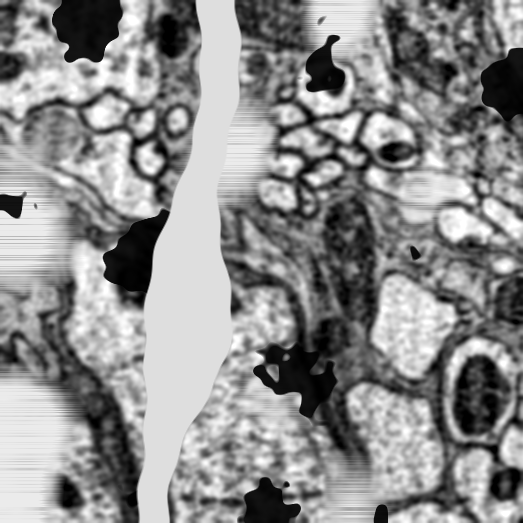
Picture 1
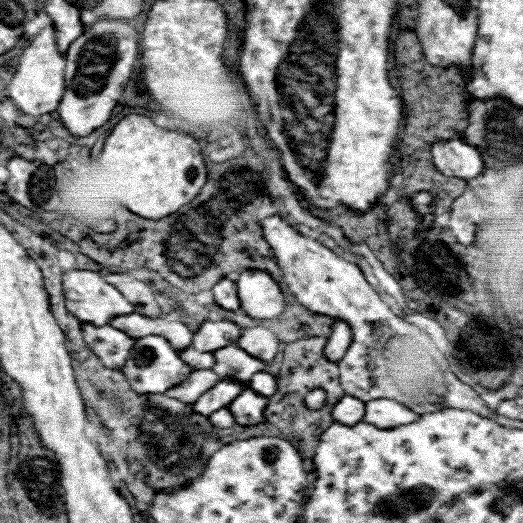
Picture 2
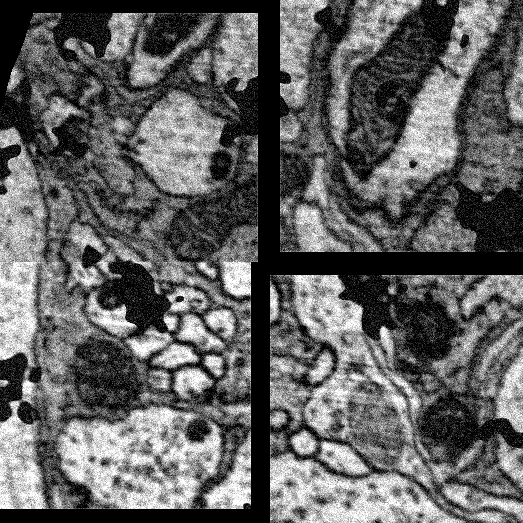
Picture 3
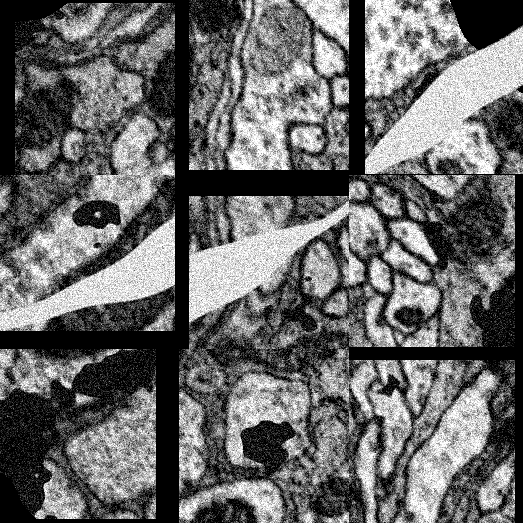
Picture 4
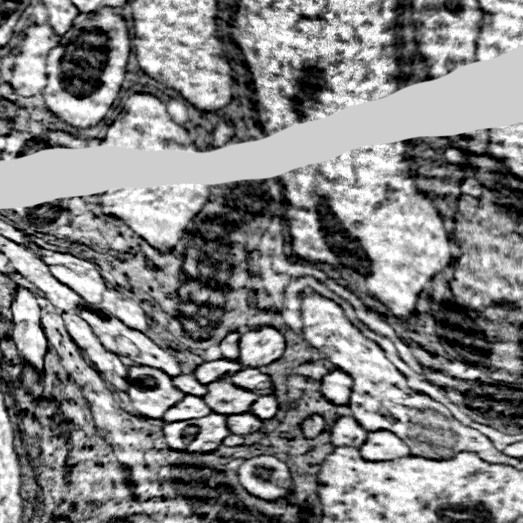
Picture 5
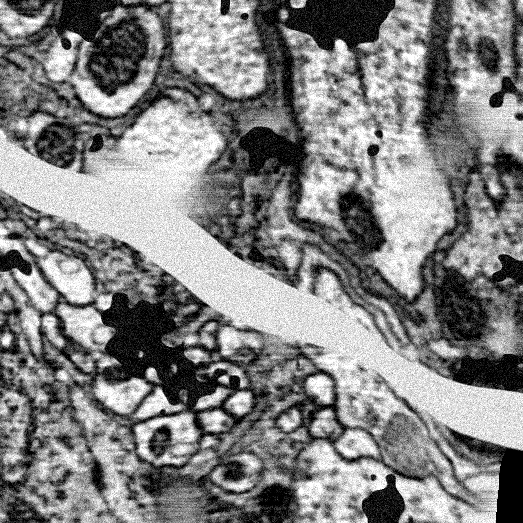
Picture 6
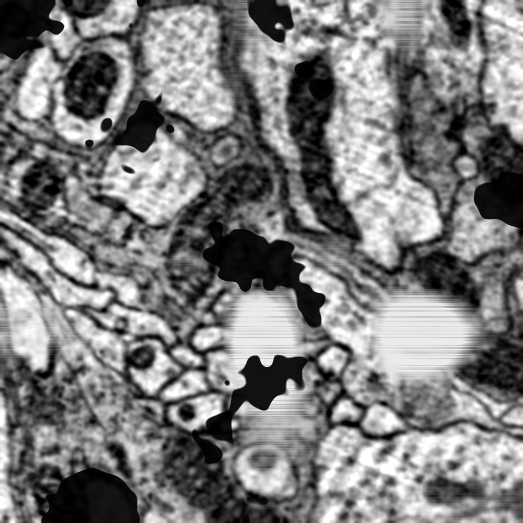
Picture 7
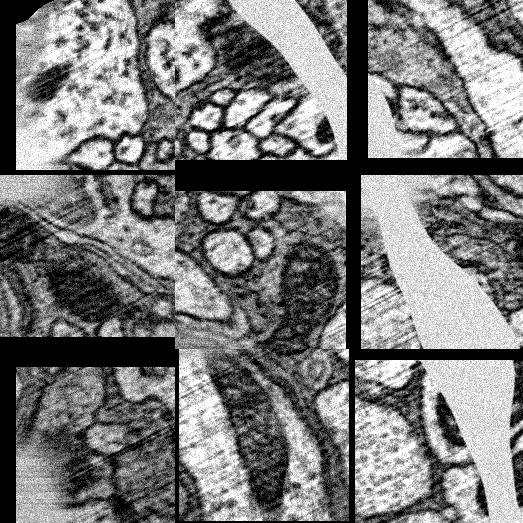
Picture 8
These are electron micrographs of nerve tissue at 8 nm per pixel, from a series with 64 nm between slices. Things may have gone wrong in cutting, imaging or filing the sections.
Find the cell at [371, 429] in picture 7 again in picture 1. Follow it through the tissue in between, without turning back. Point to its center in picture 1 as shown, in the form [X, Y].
[107, 112]

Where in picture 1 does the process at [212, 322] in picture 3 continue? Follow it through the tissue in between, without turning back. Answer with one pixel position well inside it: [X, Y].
[284, 165]

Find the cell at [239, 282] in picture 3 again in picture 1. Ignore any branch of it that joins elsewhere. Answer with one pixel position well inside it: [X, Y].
[272, 192]

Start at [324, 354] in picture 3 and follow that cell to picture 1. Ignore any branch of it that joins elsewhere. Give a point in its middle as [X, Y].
[150, 160]

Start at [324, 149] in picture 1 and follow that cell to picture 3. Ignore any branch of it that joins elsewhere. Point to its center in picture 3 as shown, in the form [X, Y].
[193, 330]

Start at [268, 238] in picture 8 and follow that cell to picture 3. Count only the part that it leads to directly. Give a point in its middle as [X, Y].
[207, 262]

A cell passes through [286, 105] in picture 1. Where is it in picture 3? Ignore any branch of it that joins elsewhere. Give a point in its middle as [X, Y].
[193, 384]

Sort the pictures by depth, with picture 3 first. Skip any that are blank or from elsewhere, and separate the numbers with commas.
3, 2, 8, 4, 7, 5, 6, 1

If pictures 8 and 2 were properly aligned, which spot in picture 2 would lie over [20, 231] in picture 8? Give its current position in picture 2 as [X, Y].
[470, 352]

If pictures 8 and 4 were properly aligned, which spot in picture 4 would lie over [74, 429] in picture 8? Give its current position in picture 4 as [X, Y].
[73, 115]

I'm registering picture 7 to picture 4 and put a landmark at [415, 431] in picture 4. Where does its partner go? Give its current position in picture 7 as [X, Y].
[57, 304]

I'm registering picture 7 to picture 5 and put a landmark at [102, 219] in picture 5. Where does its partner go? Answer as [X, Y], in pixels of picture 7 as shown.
[99, 202]

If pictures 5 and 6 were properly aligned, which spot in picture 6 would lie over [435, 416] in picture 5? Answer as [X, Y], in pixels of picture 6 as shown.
[409, 417]

